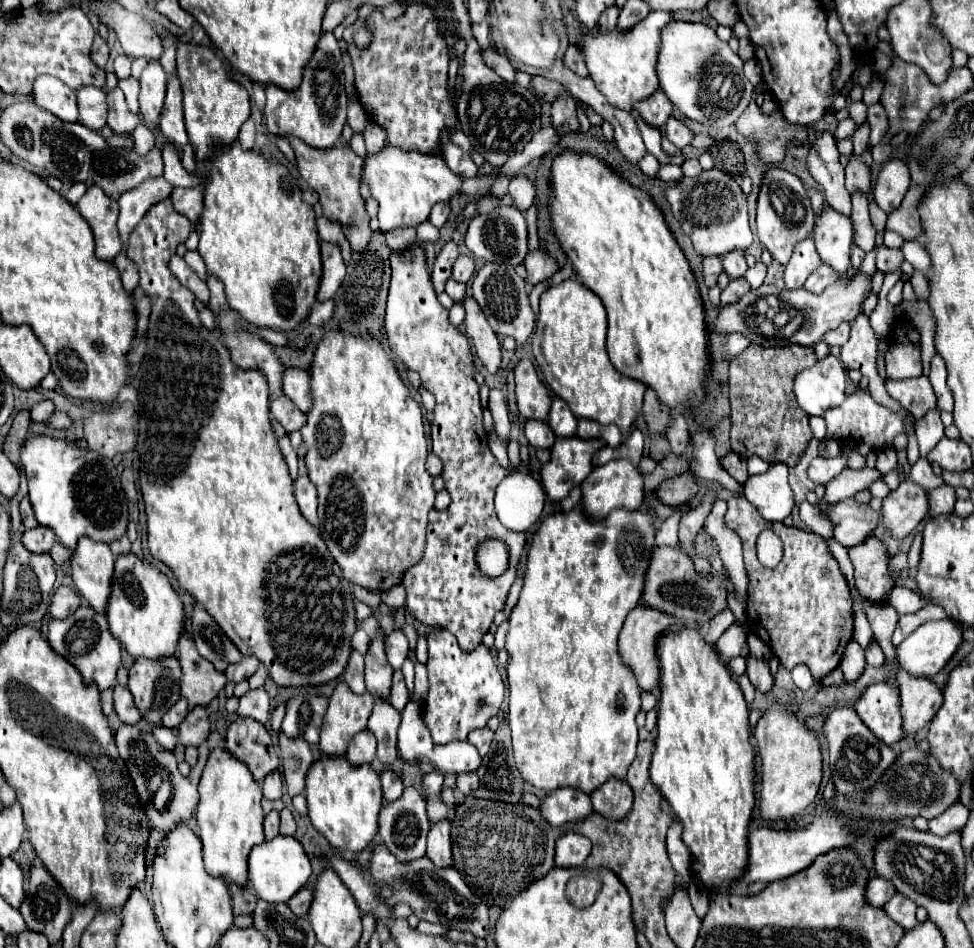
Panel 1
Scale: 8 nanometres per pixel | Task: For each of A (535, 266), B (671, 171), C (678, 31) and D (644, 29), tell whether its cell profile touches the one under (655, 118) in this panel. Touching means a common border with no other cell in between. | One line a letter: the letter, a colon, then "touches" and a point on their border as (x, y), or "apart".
A: apart
B: apart
C: touches (668, 98)
D: touches (642, 98)

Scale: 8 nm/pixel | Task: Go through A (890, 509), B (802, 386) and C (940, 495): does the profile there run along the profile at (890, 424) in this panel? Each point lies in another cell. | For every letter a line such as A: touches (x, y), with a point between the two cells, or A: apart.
A: apart
B: touches (834, 405)
C: apart

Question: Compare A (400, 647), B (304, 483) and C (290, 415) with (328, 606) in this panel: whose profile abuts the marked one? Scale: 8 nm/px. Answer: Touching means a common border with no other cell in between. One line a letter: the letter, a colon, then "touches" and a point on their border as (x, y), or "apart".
A: apart
B: touches (298, 507)
C: touches (269, 410)

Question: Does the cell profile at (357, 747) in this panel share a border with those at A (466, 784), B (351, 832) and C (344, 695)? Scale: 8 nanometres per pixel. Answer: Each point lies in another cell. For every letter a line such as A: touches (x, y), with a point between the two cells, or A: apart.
A: apart
B: touches (354, 764)
C: touches (351, 739)

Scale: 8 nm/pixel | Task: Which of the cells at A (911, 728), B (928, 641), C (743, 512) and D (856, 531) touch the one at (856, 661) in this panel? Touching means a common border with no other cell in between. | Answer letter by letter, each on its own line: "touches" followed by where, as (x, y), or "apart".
A: apart
B: apart
C: touches (843, 652)
D: apart

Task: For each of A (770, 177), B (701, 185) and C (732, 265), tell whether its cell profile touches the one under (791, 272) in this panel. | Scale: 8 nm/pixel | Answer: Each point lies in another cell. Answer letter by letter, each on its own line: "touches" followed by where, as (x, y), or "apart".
A: touches (794, 248)
B: apart
C: apart

